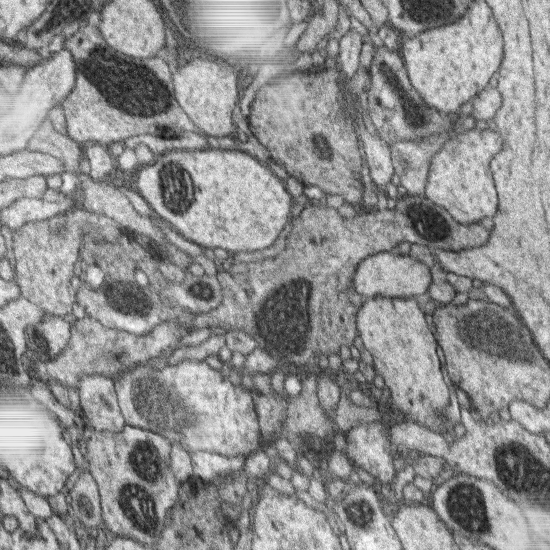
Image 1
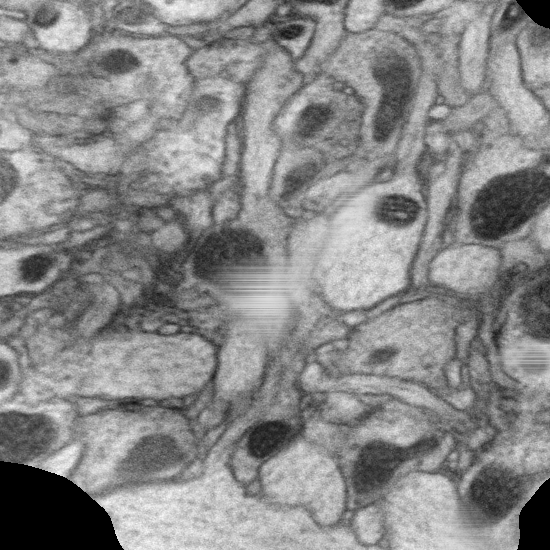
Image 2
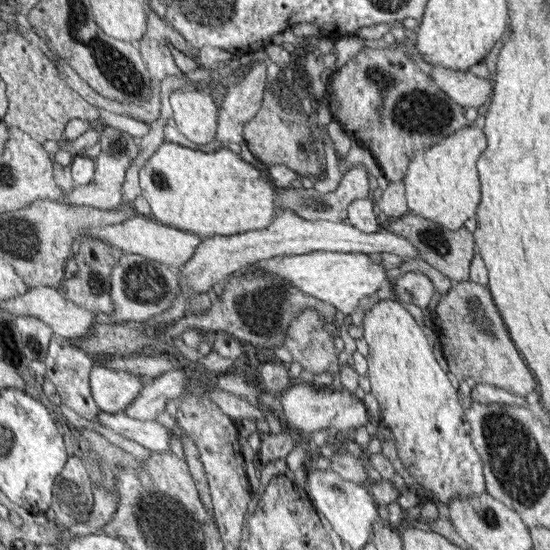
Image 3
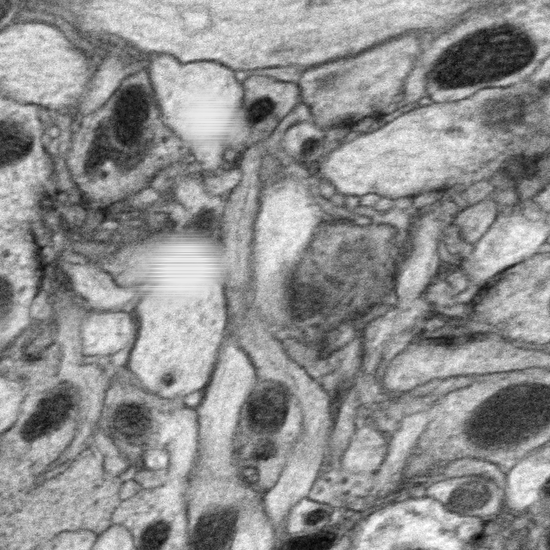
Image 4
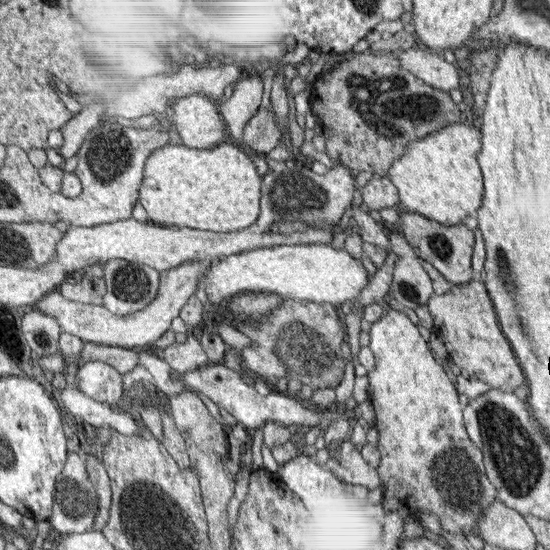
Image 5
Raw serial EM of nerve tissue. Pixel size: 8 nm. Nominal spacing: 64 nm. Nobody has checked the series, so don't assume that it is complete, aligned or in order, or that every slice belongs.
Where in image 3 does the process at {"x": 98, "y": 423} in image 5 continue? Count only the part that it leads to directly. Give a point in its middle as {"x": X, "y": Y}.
{"x": 151, "y": 434}

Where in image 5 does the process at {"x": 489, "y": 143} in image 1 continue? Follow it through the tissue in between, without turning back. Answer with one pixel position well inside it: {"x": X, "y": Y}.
{"x": 441, "y": 179}

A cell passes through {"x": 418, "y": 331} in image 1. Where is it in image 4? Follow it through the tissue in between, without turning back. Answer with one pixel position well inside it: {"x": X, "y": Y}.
{"x": 463, "y": 141}

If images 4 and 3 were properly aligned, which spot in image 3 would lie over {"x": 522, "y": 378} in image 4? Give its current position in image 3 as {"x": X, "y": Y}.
{"x": 210, "y": 533}

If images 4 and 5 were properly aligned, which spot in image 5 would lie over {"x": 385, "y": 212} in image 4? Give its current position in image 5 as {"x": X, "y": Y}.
{"x": 355, "y": 373}

